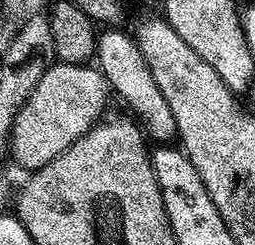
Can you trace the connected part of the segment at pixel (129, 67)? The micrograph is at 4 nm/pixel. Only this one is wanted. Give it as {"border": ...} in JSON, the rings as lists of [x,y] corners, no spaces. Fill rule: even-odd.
{"border":[[[121,29],[104,30],[97,40],[96,60],[98,68],[104,78],[108,81],[110,90],[124,99],[126,105],[134,112],[142,132],[157,143],[172,142],[177,136],[175,115],[171,112],[167,99],[155,84],[151,69],[147,68],[147,61],[140,53],[136,40]],[[107,31],[107,32],[105,32]],[[153,138],[153,139],[152,139]]]}

